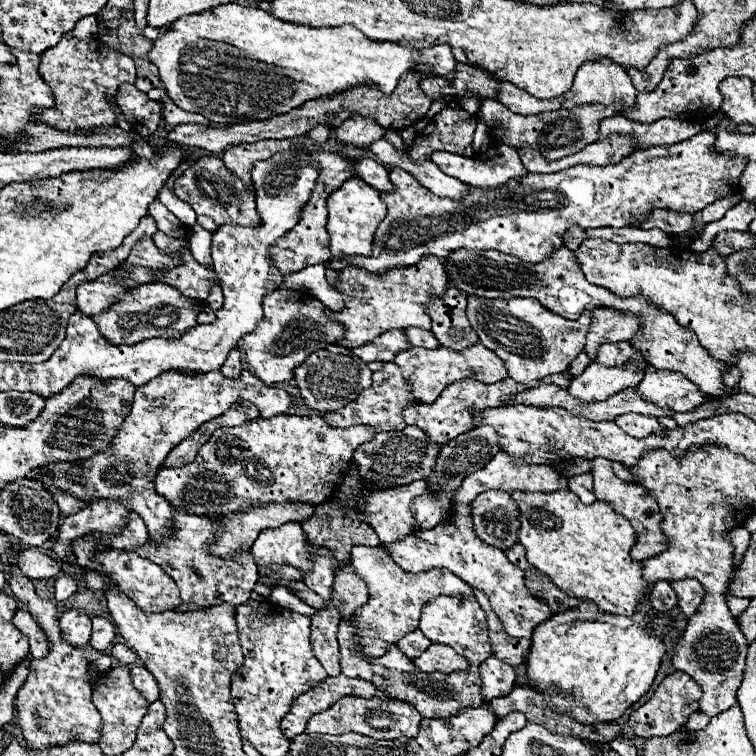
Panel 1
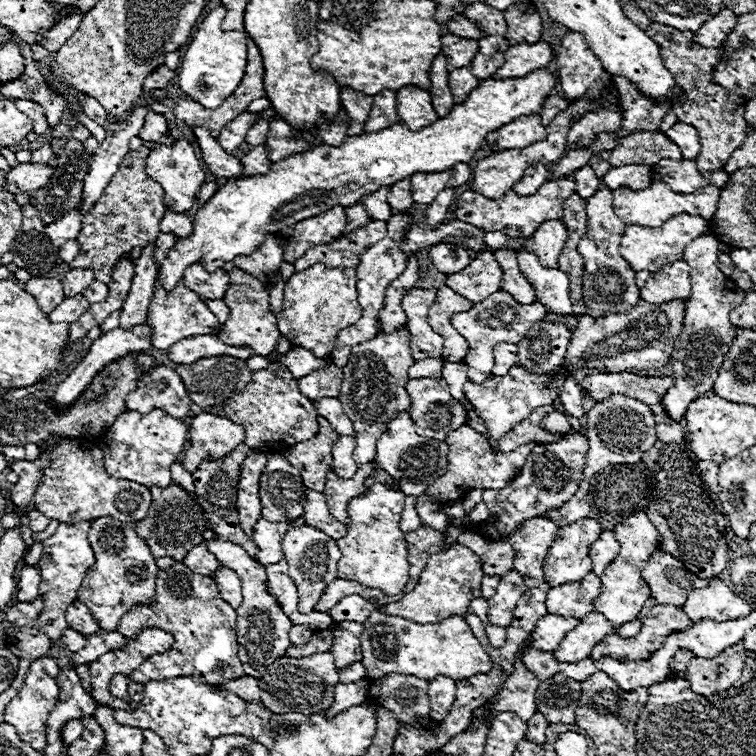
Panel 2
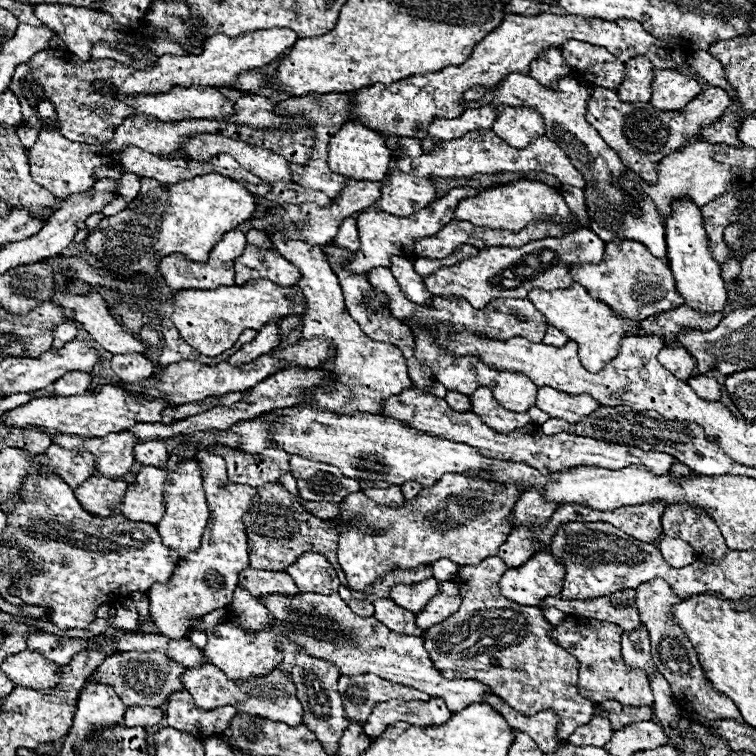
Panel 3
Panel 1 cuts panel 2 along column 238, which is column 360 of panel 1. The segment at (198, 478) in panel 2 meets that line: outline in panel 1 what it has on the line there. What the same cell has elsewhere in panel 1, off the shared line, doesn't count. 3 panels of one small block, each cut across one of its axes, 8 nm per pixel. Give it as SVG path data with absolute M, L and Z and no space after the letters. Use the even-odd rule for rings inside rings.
M406 426L402 432L378 432L370 442L356 448L354 458L360 470L362 480L374 488L394 488L404 486L414 480L426 478L436 464L436 456L440 452L438 444L430 444L426 434L420 428ZM320 504L314 512L314 518L302 524L306 542L334 550L338 560L336 570L344 568L350 562L352 546L378 546L380 540L370 530L368 524L362 524L358 518L344 518L344 510L338 504Z

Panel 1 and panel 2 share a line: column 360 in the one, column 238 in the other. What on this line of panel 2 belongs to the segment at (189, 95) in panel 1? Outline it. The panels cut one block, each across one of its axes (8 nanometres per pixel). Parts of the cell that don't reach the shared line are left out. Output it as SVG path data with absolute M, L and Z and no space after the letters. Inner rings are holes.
M218 6L204 16L178 68L178 84L182 92L204 108L218 108L228 96L232 96L246 70L246 38L242 32L224 32L220 28L224 12L226 10Z

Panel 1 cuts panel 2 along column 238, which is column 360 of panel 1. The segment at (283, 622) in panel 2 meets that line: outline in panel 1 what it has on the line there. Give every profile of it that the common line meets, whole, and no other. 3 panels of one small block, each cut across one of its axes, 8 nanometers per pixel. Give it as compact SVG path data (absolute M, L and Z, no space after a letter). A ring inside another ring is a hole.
M354 546L352 548L352 566L356 574L366 582L368 588L368 602L360 608L354 610L352 618L356 624L356 636L354 642L358 644L356 654L364 660L374 660L380 658L388 652L388 646L396 644L406 632L414 632L418 628L420 620L420 610L428 600L440 594L462 594L466 584L450 574L448 570L428 570L428 572L402 572L390 558L380 560L380 548L372 546Z

